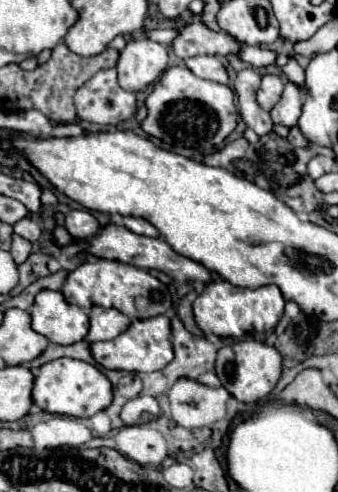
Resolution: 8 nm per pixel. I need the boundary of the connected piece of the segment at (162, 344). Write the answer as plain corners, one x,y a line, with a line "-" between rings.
154,316
148,320
134,320
122,336
116,336
108,342
94,342
90,352
94,360
104,366
106,370
126,370
126,372
156,372
162,370
172,358
172,344
170,344
170,320
166,316

